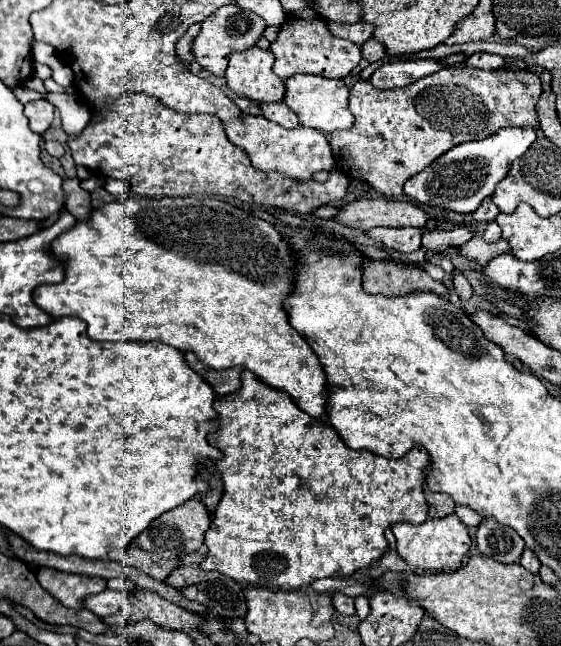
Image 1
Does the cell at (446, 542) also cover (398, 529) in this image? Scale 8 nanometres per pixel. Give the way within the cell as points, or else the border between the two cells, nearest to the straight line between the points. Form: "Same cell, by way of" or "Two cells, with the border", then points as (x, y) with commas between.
Same cell, by way of (403, 550), (403, 543)

